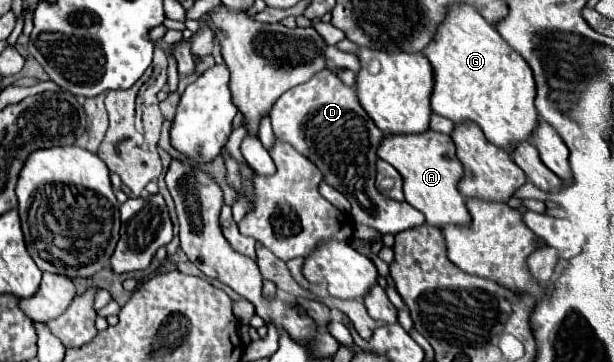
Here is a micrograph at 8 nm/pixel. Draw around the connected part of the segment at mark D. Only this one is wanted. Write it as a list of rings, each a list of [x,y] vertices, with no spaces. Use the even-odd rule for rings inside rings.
[[[322,69],[308,83],[286,91],[270,111],[276,139],[290,143],[298,153],[312,161],[324,175],[324,181],[338,189],[352,203],[352,219],[384,233],[400,233],[422,225],[424,217],[406,201],[390,201],[376,187],[374,173],[378,147],[384,133],[374,125],[370,115],[360,107],[358,93],[346,87],[330,69]]]

